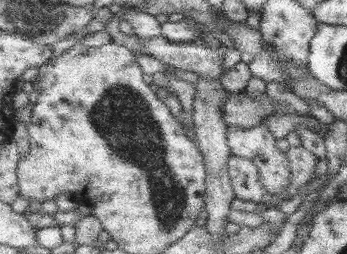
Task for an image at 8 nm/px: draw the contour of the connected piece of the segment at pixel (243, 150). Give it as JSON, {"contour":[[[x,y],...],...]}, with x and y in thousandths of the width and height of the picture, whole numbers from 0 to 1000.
{"contour":[[[764,492],[732,504],[660,500],[657,575],[669,610],[723,630],[746,665],[769,760],[816,760],[839,713],[839,646],[798,583],[795,539]]]}

